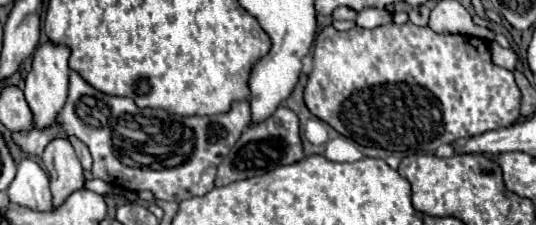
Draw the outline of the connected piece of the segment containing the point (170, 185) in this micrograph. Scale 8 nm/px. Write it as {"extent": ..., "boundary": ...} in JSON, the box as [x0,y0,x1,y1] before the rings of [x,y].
{"extent":[22,71,250,201],"boundary":[[[70,71],[70,91],[68,91],[68,101],[64,109],[56,117],[56,125],[44,127],[44,129],[34,129],[32,133],[26,133],[22,137],[22,151],[30,155],[42,155],[46,145],[54,139],[68,139],[76,137],[82,143],[88,145],[94,165],[92,165],[92,175],[96,179],[102,179],[110,185],[120,185],[124,189],[132,191],[152,191],[156,199],[162,201],[184,201],[194,195],[204,195],[214,189],[214,177],[216,177],[216,167],[220,161],[228,155],[228,151],[234,147],[238,141],[240,133],[248,127],[250,123],[250,109],[248,101],[234,101],[230,111],[218,113],[218,115],[208,115],[208,117],[182,117],[174,115],[168,111],[156,111],[156,109],[140,109],[132,99],[128,97],[112,97],[104,95],[92,85],[88,85],[76,71]]]}

